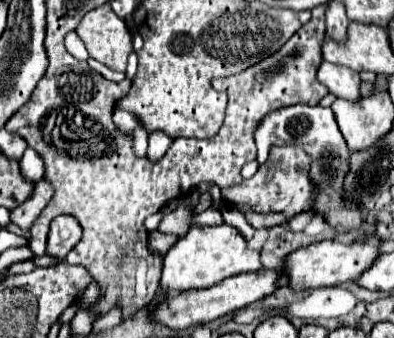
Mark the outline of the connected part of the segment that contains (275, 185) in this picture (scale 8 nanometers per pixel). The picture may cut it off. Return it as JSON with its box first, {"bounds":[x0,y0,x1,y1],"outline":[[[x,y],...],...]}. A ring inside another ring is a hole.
{"bounds":[221,146,313,228],"outline":[[[273,146],[269,150],[269,158],[259,166],[257,174],[249,180],[243,180],[239,186],[221,188],[223,200],[235,206],[249,206],[251,218],[249,224],[253,228],[271,228],[277,224],[285,224],[291,216],[303,212],[311,204],[313,184],[309,182],[309,156],[297,146]]]}

